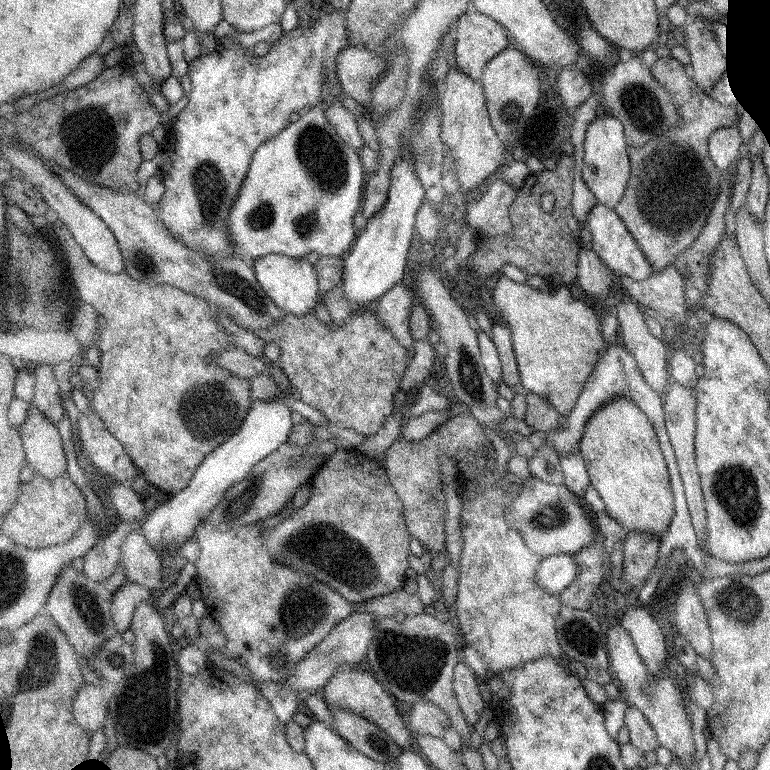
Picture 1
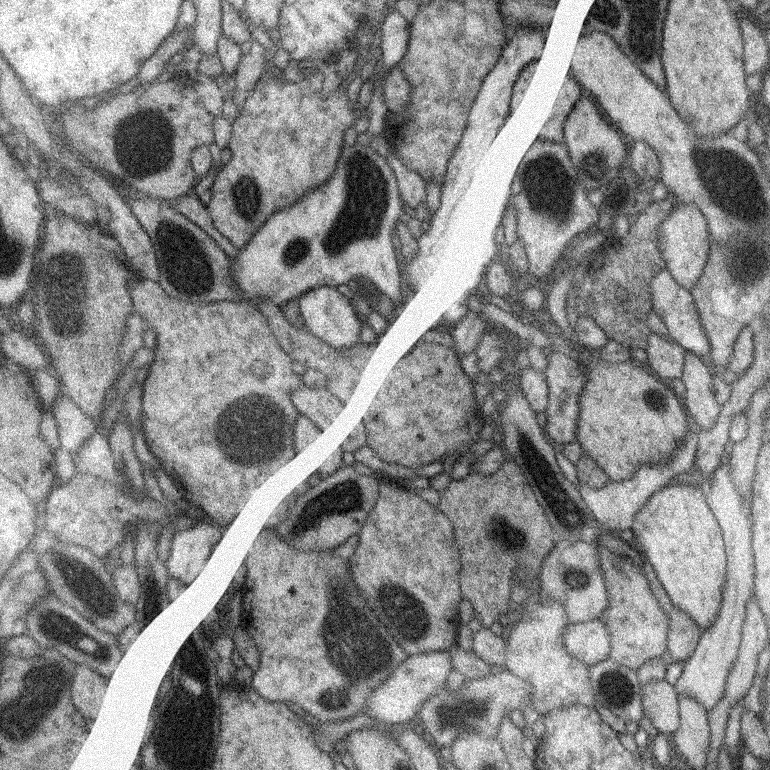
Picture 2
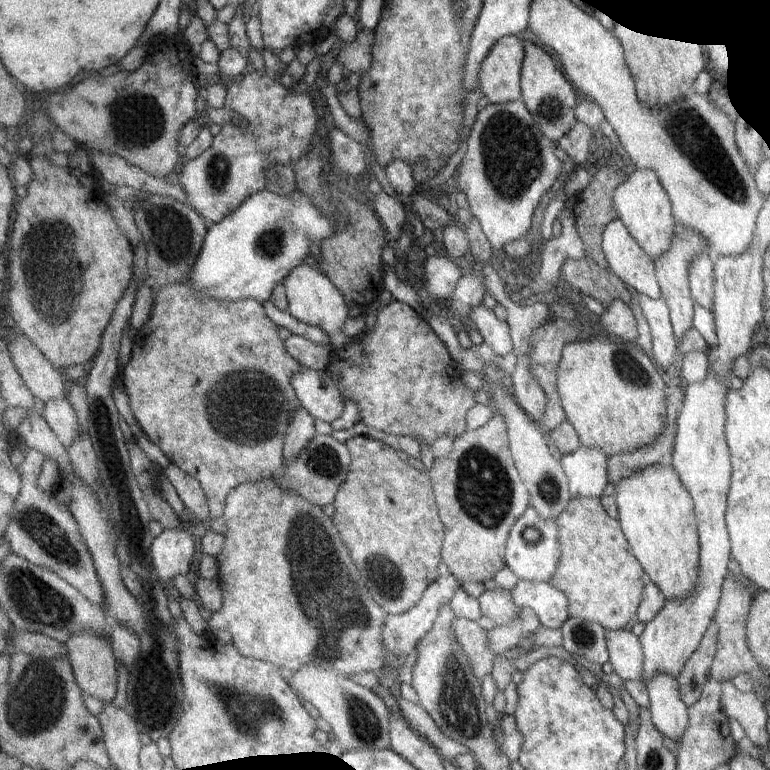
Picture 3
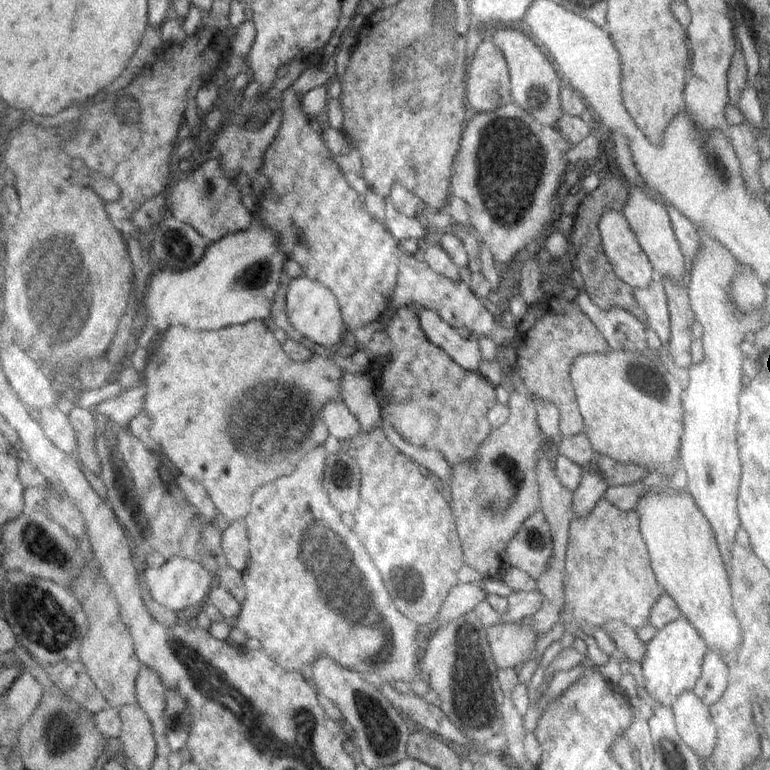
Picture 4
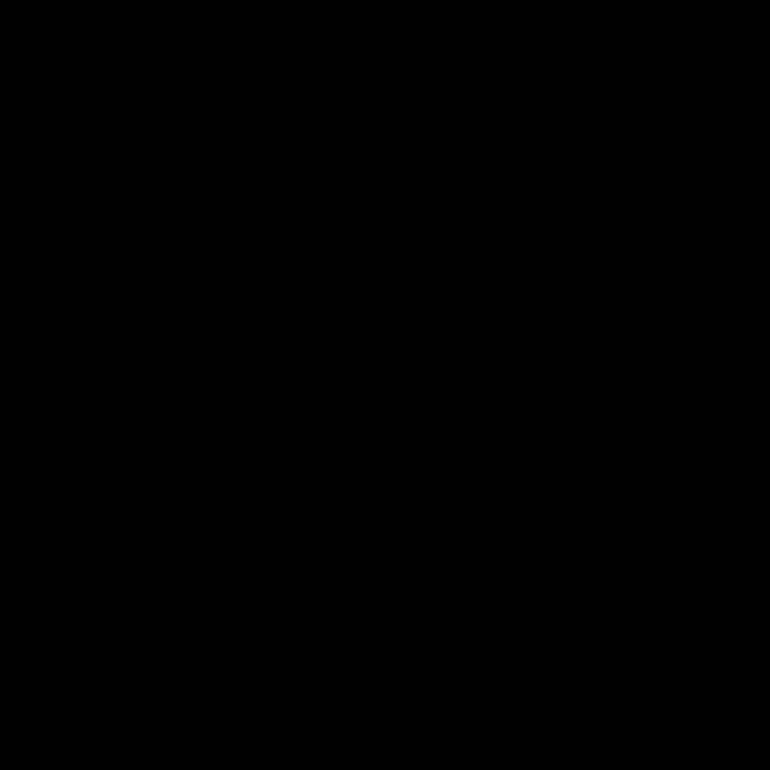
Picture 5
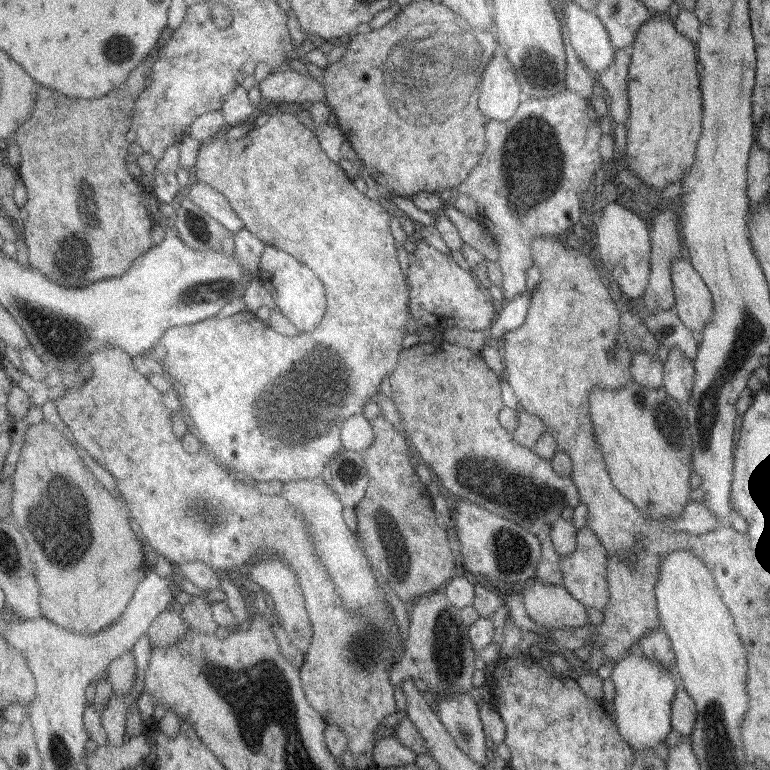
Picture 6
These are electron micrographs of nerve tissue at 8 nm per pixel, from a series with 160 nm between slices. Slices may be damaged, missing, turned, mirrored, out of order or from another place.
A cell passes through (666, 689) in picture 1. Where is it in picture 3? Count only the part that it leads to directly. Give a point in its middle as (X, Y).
(626, 651)

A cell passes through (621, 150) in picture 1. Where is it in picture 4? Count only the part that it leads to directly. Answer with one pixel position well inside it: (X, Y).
(653, 223)

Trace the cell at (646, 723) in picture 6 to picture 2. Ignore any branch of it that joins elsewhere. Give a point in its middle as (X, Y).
(705, 676)

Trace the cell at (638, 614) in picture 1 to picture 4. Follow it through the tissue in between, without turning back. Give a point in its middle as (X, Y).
(692, 713)

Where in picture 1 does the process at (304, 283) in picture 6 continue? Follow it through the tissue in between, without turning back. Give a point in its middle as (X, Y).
(293, 284)

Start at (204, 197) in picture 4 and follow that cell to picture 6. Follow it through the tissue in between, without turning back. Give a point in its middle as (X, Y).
(217, 204)

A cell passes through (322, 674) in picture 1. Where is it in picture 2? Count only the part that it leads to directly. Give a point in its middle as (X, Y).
(398, 700)

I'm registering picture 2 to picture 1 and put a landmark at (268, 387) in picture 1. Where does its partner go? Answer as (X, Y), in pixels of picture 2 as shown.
(306, 411)

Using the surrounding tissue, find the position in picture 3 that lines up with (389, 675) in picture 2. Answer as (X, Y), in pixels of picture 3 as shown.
(355, 632)

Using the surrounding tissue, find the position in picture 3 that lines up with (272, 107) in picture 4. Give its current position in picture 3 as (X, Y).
(282, 94)

